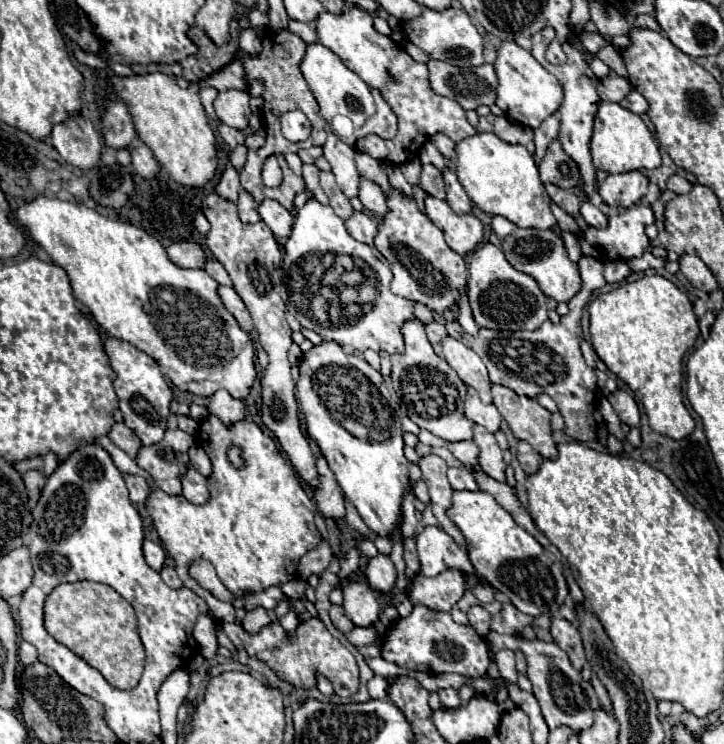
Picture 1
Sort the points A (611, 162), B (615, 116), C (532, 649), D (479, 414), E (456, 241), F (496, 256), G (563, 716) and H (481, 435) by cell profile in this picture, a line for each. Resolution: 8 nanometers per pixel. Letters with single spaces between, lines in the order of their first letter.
A B
C G
D
E
F
H

